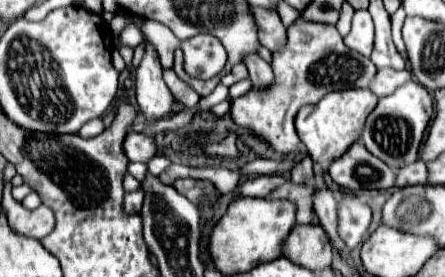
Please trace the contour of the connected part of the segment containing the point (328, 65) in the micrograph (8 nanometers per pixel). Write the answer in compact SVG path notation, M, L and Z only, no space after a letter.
M297 18L289 28L287 28L287 42L281 50L273 52L273 84L265 86L265 88L253 88L247 94L233 98L231 100L231 120L239 126L239 128L247 128L255 138L267 142L275 152L289 156L289 154L297 154L301 140L295 134L293 128L293 120L295 114L301 106L305 104L317 104L321 96L325 96L327 92L333 90L347 90L347 88L367 88L369 82L373 80L373 74L377 72L373 62L367 62L365 56L349 50L343 44L341 34L337 32L335 26L321 26L315 22L305 22L301 18Z

